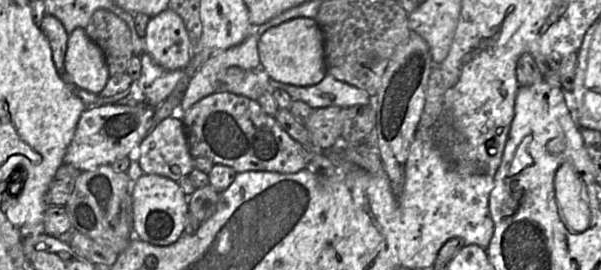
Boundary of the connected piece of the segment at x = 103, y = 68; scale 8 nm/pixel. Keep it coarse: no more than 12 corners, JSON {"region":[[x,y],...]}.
{"region":[[78,27],[64,71],[78,88],[99,94],[110,78],[98,46]]}

